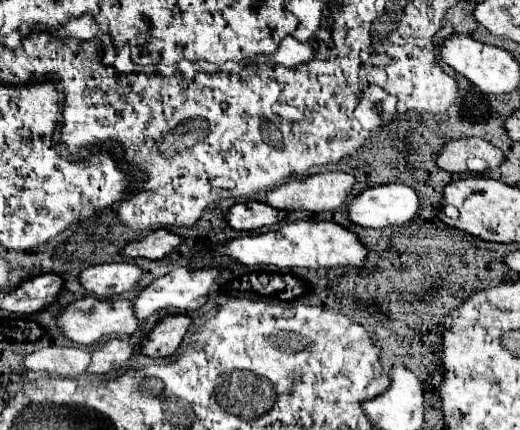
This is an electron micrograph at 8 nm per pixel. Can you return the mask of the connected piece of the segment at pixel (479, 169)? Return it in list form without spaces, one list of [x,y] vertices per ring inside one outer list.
[[[460,138],[460,140],[452,140],[448,142],[442,152],[436,158],[436,164],[442,170],[448,170],[452,174],[472,174],[480,175],[487,169],[498,168],[504,164],[504,152],[500,148],[496,148],[494,144],[482,140],[482,138]]]

